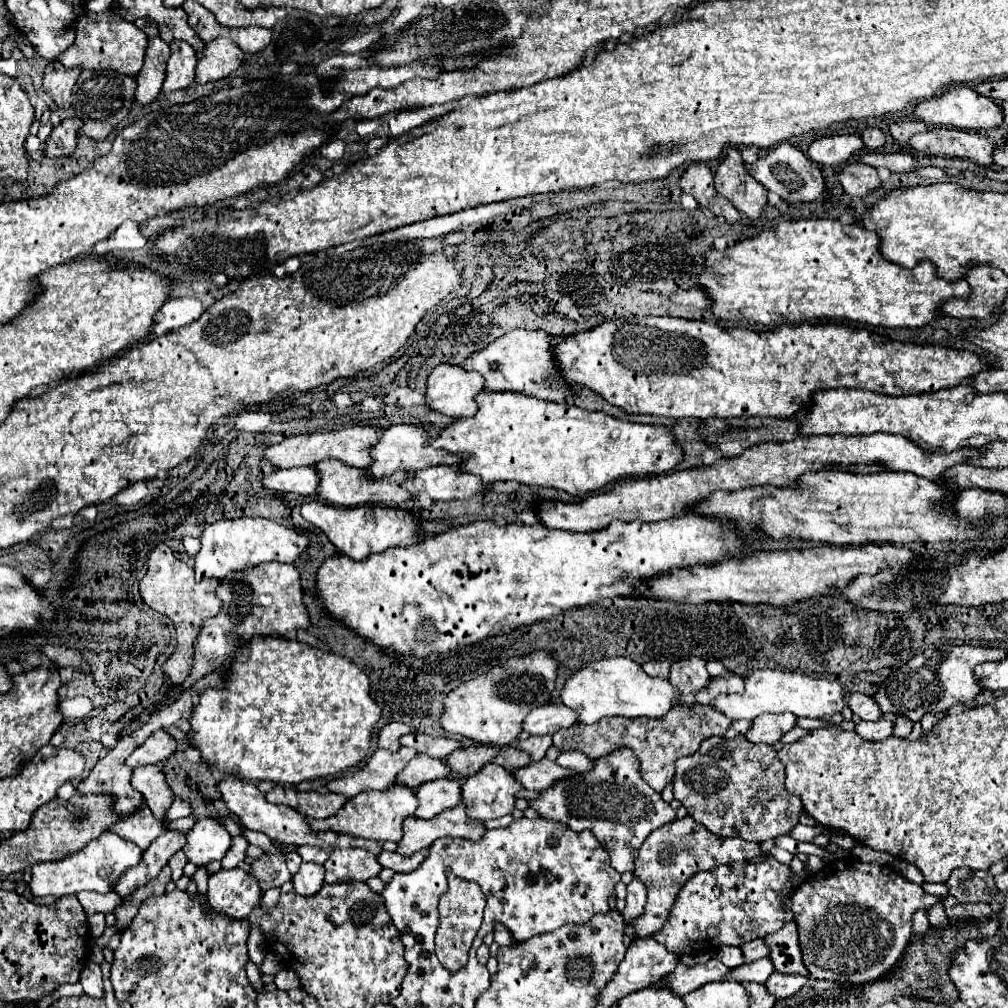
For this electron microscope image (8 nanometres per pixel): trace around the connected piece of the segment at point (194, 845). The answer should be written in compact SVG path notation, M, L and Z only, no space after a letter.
M201 818L187 832L183 852L195 866L205 866L211 860L221 860L231 846L229 832L215 818Z

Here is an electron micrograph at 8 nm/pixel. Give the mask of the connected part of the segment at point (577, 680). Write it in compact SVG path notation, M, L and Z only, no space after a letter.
M603 658L599 662L591 662L577 670L561 690L561 702L577 714L577 722L581 724L595 724L605 716L661 718L673 708L675 698L677 690L669 680L647 676L631 658Z

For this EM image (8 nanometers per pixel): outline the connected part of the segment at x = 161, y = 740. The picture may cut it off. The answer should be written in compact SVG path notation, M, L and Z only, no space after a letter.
M163 730L153 732L125 762L127 766L145 766L145 764L157 764L165 758L169 758L175 752L177 742Z

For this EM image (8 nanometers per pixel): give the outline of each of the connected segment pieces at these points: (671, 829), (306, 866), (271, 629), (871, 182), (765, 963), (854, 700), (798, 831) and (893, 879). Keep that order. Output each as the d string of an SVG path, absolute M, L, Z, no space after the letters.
M691 816L675 820L673 824L665 824L665 828L657 828L657 832L651 832L645 838L645 844L641 844L633 870L633 876L639 878L647 888L645 912L631 926L625 926L625 934L631 938L643 938L657 932L665 924L681 886L697 872L713 870L719 864L743 862L755 856L761 856L757 842L713 836L707 828L701 828L701 824L691 820Z
M303 862L299 872L293 876L293 884L295 884L295 892L301 896L313 896L321 890L323 886L323 876L325 876L325 868L321 864L315 862Z
M273 562L259 564L257 568L245 568L245 572L235 572L231 574L231 578L221 580L215 594L223 602L223 608L215 618L209 618L205 620L205 624L201 624L201 632L193 644L195 652L191 672L181 684L183 688L189 688L197 680L213 672L217 666L227 662L235 652L237 640L245 642L257 634L285 636L299 628L309 628L309 616L303 606L299 572L293 568L293 564Z
M851 162L843 166L839 172L839 182L849 196L865 196L881 184L877 170L863 162Z
M761 958L761 960L755 960L751 964L741 964L737 968L731 968L731 976L729 976L729 982L765 982L773 972L773 964L769 958Z
M859 692L849 694L847 696L847 706L851 708L853 716L857 716L861 720L879 720L881 718L879 706L867 694L859 694Z
M797 824L791 832L789 832L789 836L791 838L795 838L795 840L799 840L799 842L811 842L815 836L819 836L823 832L823 826L803 826L803 824Z
M853 858L825 864L823 870L807 876L805 882L801 882L801 888L797 888L797 892L791 896L791 910L799 926L803 964L807 966L809 976L843 984L869 984L885 978L893 968L897 968L901 956L909 948L913 914L917 910L929 910L939 900L939 896L927 894L919 884L909 882L889 866L865 864Z

